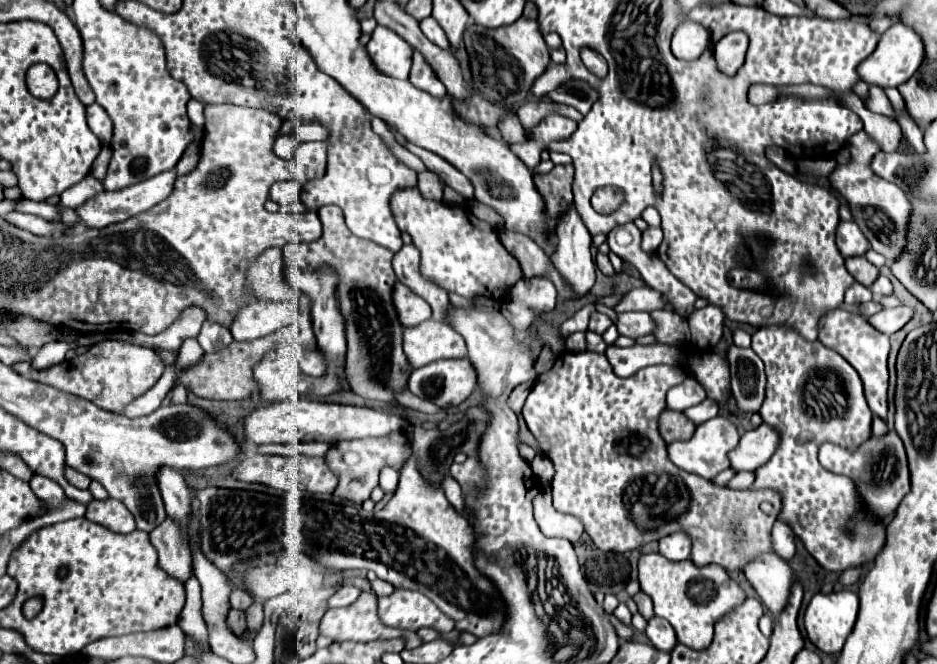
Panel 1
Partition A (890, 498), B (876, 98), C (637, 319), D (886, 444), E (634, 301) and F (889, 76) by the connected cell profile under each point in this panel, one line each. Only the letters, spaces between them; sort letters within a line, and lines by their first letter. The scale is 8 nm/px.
A D
B
C
E
F

